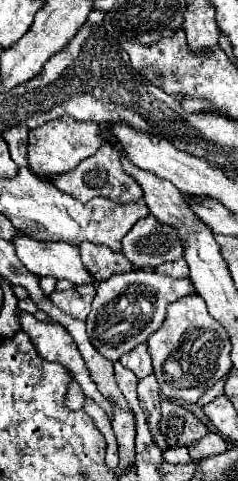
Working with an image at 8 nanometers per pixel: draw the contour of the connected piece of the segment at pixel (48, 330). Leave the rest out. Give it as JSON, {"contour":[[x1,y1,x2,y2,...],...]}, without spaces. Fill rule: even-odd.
{"contour":[[21,313,19,319,23,323,23,331,31,337,39,355,47,361,61,363,75,377,75,381,81,385,85,395,91,397,105,411,105,415,111,421,113,407,109,401,103,399,103,395,97,391,95,383,91,383,87,367,71,339,71,335,67,333,67,329,57,323,51,323,51,321,37,321,31,313]]}

